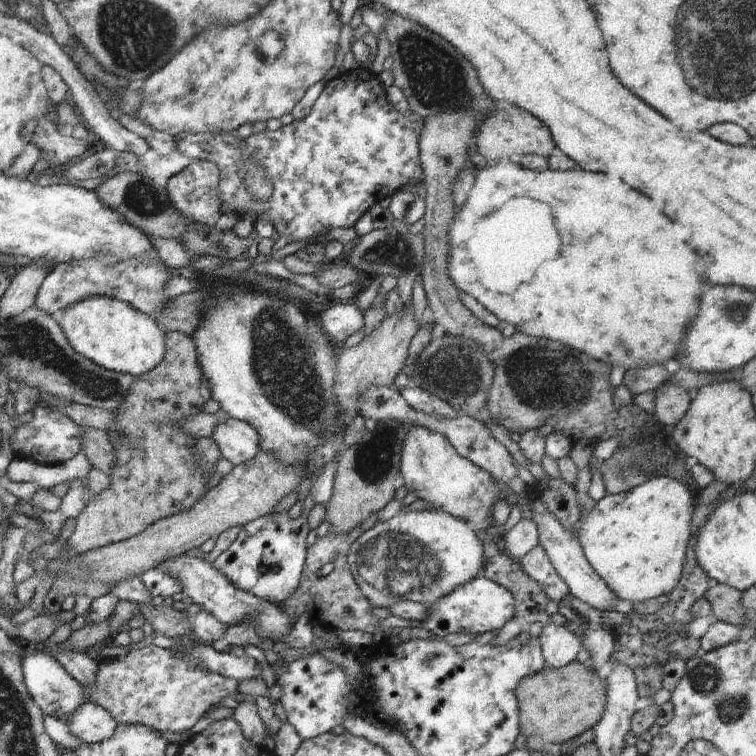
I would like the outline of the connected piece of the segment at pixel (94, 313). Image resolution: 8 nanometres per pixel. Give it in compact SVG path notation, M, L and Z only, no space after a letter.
M93 296L72 303L64 310L59 325L68 342L77 353L83 354L98 366L137 377L162 362L166 352L166 333L160 330L152 317L132 305L113 298Z

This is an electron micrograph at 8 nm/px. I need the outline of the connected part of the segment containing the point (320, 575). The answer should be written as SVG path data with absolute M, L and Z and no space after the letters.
M375 513L364 520L358 528L352 528L348 534L329 532L308 547L305 566L302 570L300 582L298 582L298 588L294 588L294 592L290 592L290 596L284 602L278 602L276 608L282 614L286 614L286 618L292 620L292 624L296 624L296 620L300 616L306 616L312 627L322 626L342 631L362 630L362 632L372 634L376 645L384 644L386 647L396 646L400 642L408 642L412 638L440 640L440 637L432 632L418 627L380 630L378 619L372 614L373 607L366 600L366 596L362 594L360 586L356 584L356 580L354 580L352 572L350 572L347 555L350 546L359 536L375 526L375 522L377 522L376 517L377 514Z

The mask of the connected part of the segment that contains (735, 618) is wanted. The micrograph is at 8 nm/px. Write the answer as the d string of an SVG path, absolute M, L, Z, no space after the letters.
M717 585L710 588L703 597L712 604L714 616L721 622L743 627L746 624L746 614L750 614L750 610L742 606L744 592L730 588L732 586Z

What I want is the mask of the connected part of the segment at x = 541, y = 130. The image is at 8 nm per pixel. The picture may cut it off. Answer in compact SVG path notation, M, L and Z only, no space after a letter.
M503 106L497 112L489 114L482 123L479 136L473 142L473 146L484 158L502 162L512 156L523 155L536 155L547 159L552 156L552 150L556 144L552 142L552 136L548 132L548 128L544 126L544 122L540 122L538 118L534 118L532 114L528 114L520 108Z

